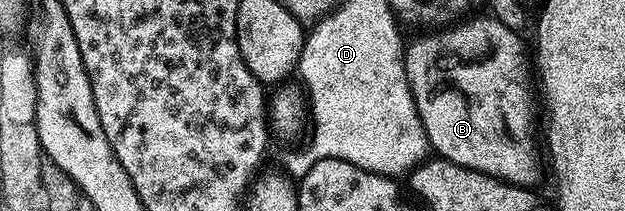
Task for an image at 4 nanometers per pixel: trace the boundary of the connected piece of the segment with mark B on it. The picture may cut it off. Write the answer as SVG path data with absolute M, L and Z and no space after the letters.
M475 18L472 22L467 22L468 20L460 21L458 24L451 24L455 26L448 25L446 28L448 30L443 30L440 34L427 34L424 38L419 38L415 43L408 45L405 50L405 61L407 64L407 83L411 85L411 95L413 96L413 100L415 101L415 107L417 108L417 112L421 116L421 124L425 128L425 132L427 133L427 138L431 142L431 150L434 151L442 161L452 162L453 164L457 164L458 166L464 166L465 168L469 168L470 170L476 170L477 172L481 172L482 174L488 174L489 176L493 176L494 178L499 178L503 182L510 182L513 186L522 186L524 188L534 187L534 182L539 178L539 146L535 143L535 130L531 127L531 117L535 114L535 98L531 95L531 78L533 82L533 66L527 63L527 54L529 58L529 46L522 42L521 39L518 38L517 35L514 34L513 31L510 30L509 27L506 26L503 22L498 22L495 18Z

